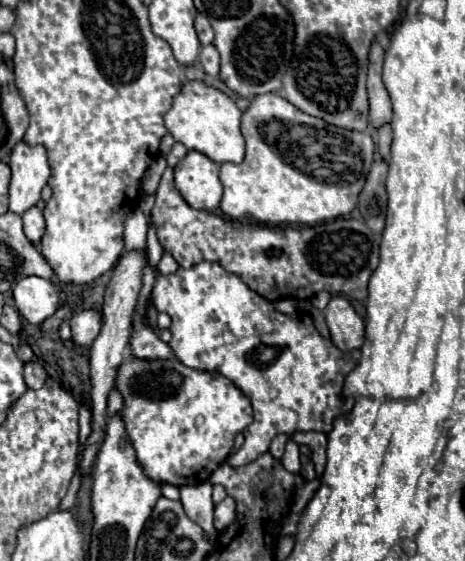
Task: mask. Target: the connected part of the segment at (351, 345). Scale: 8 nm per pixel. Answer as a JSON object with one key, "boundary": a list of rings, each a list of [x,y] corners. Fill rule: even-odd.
{"boundary":[[[332,297],[324,309],[330,339],[338,349],[354,351],[364,343],[364,321],[356,315],[348,299]]]}

